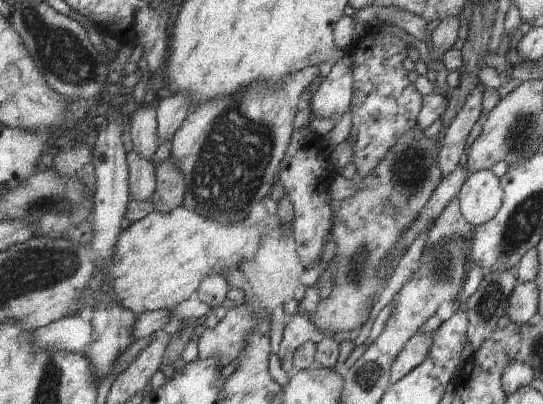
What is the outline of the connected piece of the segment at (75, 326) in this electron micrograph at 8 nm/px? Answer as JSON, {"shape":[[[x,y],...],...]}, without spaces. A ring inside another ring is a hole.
{"shape":[[[80,315],[65,316],[32,331],[32,341],[44,351],[84,351],[92,341],[92,323],[84,321]]]}

